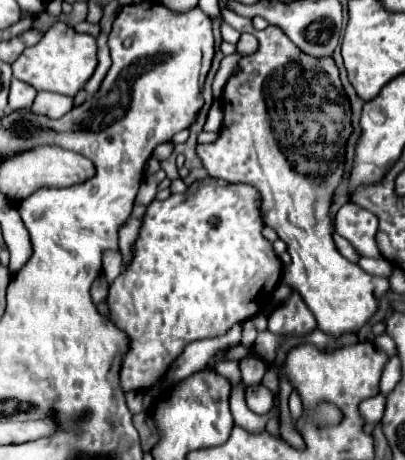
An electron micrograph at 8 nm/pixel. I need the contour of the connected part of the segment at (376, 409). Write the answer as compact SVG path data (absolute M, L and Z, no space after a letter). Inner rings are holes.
M378 394L370 400L364 400L362 406L360 406L360 412L364 416L364 420L370 424L370 422L380 422L382 414L384 414L384 406L386 406L386 396L384 394Z

